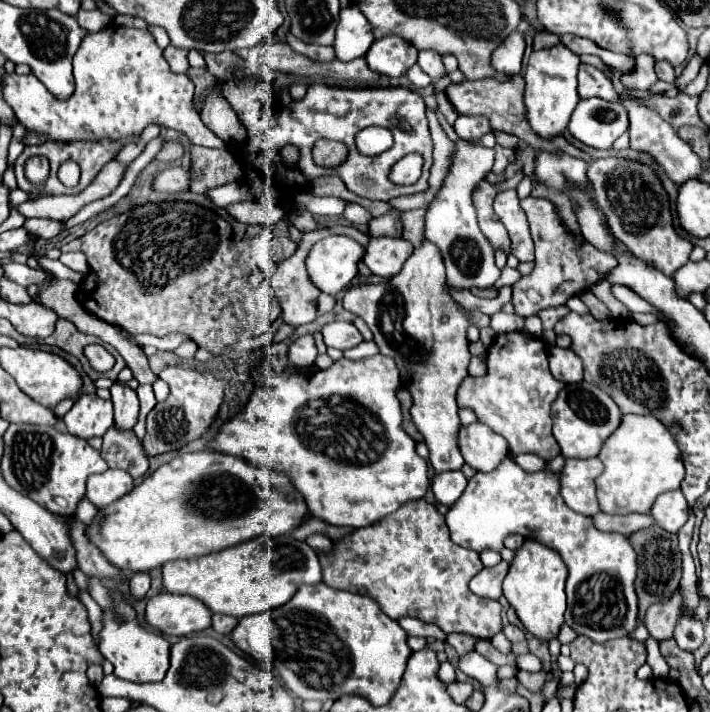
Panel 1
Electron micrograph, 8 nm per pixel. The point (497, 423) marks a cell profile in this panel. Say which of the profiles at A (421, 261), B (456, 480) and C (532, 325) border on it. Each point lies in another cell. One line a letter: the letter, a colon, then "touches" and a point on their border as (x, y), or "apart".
A: touches (456, 391)
B: apart
C: touches (531, 334)

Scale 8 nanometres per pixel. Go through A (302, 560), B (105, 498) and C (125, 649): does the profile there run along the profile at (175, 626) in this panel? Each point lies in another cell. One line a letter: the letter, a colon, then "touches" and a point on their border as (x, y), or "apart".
A: touches (191, 596)
B: apart
C: touches (156, 631)

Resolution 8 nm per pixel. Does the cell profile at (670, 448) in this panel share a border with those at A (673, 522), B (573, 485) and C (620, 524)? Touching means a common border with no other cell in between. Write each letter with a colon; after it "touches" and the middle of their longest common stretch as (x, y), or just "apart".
A: touches (661, 494)
B: touches (595, 484)
C: touches (624, 514)

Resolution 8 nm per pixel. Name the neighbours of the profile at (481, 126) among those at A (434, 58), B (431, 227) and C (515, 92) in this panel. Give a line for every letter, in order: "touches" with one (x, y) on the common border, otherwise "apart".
A: apart
B: touches (467, 140)
C: touches (478, 115)

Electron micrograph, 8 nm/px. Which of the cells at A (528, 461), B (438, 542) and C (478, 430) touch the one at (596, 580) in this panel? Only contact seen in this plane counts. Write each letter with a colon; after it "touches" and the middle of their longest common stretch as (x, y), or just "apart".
A: touches (525, 470)
B: touches (455, 542)
C: touches (496, 469)

